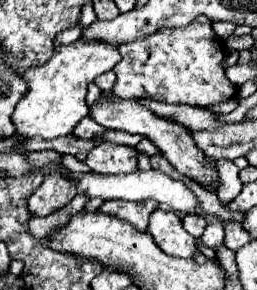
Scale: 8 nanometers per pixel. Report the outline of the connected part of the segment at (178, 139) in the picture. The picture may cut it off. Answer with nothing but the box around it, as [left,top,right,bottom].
[89,96,219,190]

